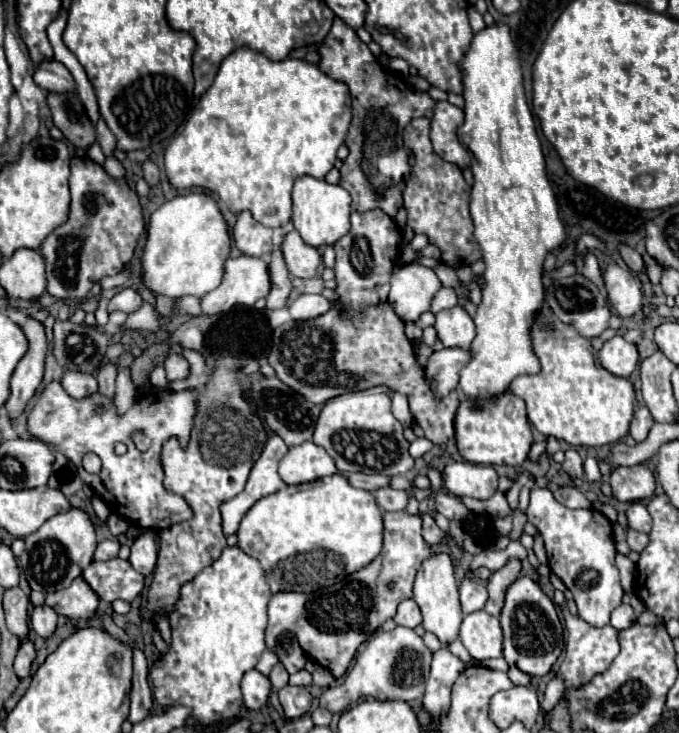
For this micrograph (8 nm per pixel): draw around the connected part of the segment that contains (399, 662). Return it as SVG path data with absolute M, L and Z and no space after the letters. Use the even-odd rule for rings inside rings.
M396 627L394 631L376 631L358 653L356 663L346 673L346 679L338 687L324 689L320 697L320 707L338 713L358 703L360 699L404 699L414 701L424 695L426 679L430 675L432 651L424 645L422 637L412 629Z

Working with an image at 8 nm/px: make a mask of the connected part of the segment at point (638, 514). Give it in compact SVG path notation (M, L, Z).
M632 503L626 511L626 517L628 517L628 525L630 529L634 531L642 531L642 533L650 533L652 529L652 517L646 509L644 503Z

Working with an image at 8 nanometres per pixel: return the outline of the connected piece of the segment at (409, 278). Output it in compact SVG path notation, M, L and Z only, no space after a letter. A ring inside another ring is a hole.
M410 263L400 267L392 275L392 289L388 303L394 313L406 323L416 321L422 313L430 309L434 293L442 287L434 269Z

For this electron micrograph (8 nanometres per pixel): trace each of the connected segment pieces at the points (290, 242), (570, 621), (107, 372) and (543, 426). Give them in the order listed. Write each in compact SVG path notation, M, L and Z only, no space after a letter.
M290 231L284 237L280 249L282 249L286 267L288 267L292 277L304 277L306 279L306 277L314 277L318 273L318 267L322 263L322 255L314 247L306 245L300 239L298 231Z
M562 605L562 613L564 613L564 621L566 621L566 629L568 629L568 643L566 643L566 657L560 665L558 675L564 677L566 687L580 687L584 683L588 683L596 673L602 673L610 667L610 663L614 661L614 657L620 651L618 645L618 631L610 625L606 627L592 627L586 621L582 621L580 617L572 615L568 605Z
M104 363L98 373L96 373L96 379L98 379L98 385L100 385L100 393L104 397L114 397L114 379L116 379L116 365L112 363Z
M544 305L538 311L536 321L532 325L532 343L542 363L542 371L538 375L516 377L510 385L510 391L518 395L520 399L524 399L528 407L528 419L542 435L548 435L548 437L552 435L560 441L566 441L568 445L586 445L586 447L602 447L608 443L616 443L628 435L630 421L634 415L634 405L636 405L634 385L630 385L628 379L614 377L610 371L606 371L600 365L596 351L588 347L586 337L582 337L574 327L556 319L552 309Z

